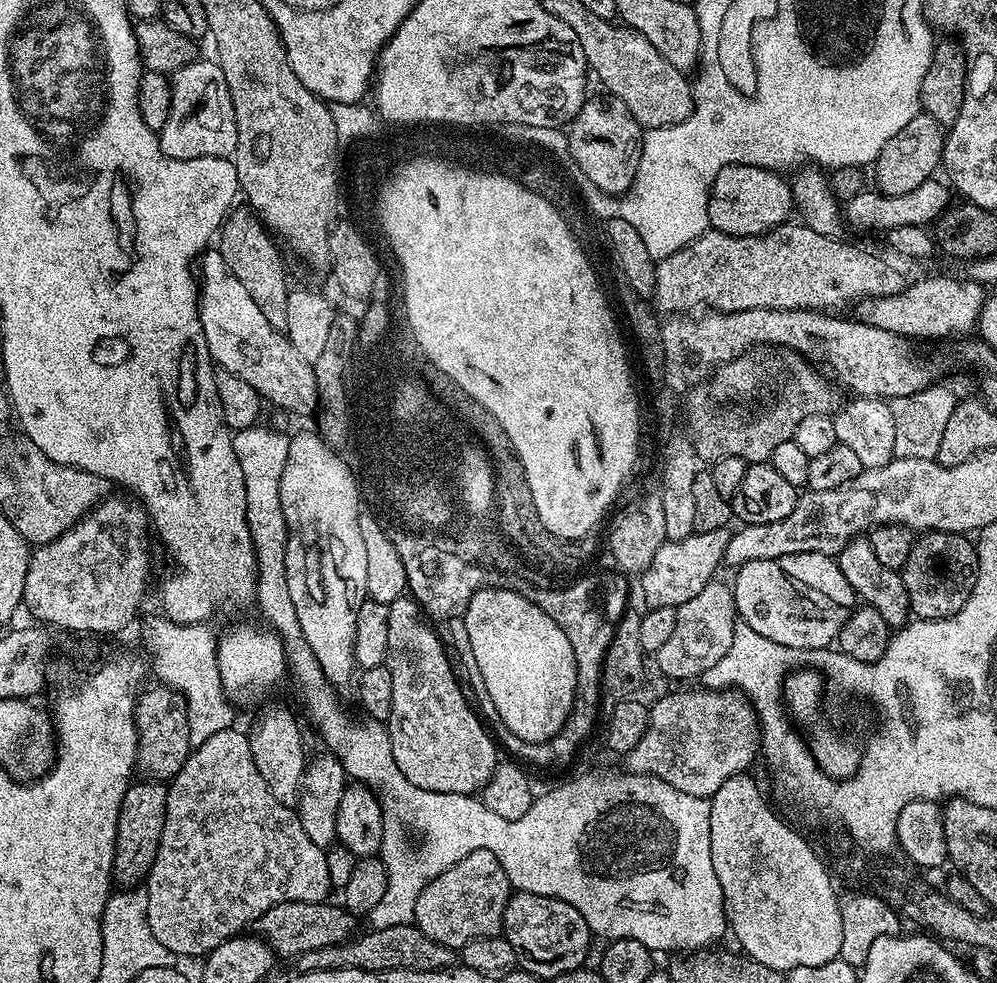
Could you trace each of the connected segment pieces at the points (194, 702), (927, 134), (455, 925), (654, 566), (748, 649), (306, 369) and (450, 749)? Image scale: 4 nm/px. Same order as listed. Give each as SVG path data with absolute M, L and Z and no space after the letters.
M163 614L150 617L144 624L144 644L148 647L151 671L152 668L156 671L161 685L175 688L186 698L193 748L202 746L210 734L218 734L218 730L226 730L234 724L234 708L224 691L216 665L217 643L217 633L212 633L208 626L176 624Z
M921 110L917 116L910 118L910 122L906 122L906 126L902 126L902 130L898 130L898 134L894 134L886 146L882 146L874 161L875 187L885 196L901 196L910 194L910 190L918 190L922 182L933 179L944 159L945 135L945 129L926 111Z
M479 848L438 874L438 878L431 880L422 894L418 894L414 906L414 923L423 932L430 934L434 942L442 942L442 946L458 950L474 938L501 935L504 911L508 897L513 892L502 862L498 862L490 850Z
M727 527L693 532L680 541L666 540L645 571L648 576L646 596L652 596L652 600L656 600L656 608L668 605L677 608L694 598L703 587L713 583L716 570L723 565L731 533L731 529Z
M740 620L737 621L734 639L725 657L700 678L701 683L704 683L703 687L711 691L721 691L729 688L741 690L752 700L757 709L762 710L757 713L760 722L760 752L767 767L772 765L770 746L780 744L780 735L786 731L790 722L785 711L763 712L763 708L770 710L777 706L779 700L781 703L784 678L794 668L792 656L794 656L792 648L784 647L781 643L763 637L762 634L758 634L756 630L751 629L748 623Z
M208 250L198 260L200 321L206 334L206 346L220 368L246 378L268 403L277 404L296 416L308 416L318 408L316 379L312 365L294 350L287 335L267 322L250 293L230 272L218 250Z
M408 594L399 596L388 605L388 613L390 630L386 665L390 672L393 702L386 727L390 734L390 746L394 750L394 762L398 762L398 770L402 770L402 774L406 774L406 778L422 790L434 790L442 794L453 792L463 796L479 793L496 769L497 741L490 735L484 721L477 716L462 684L460 689L460 684L452 673L453 661L445 645L440 645L439 638L432 633L433 625L426 619L419 602Z

